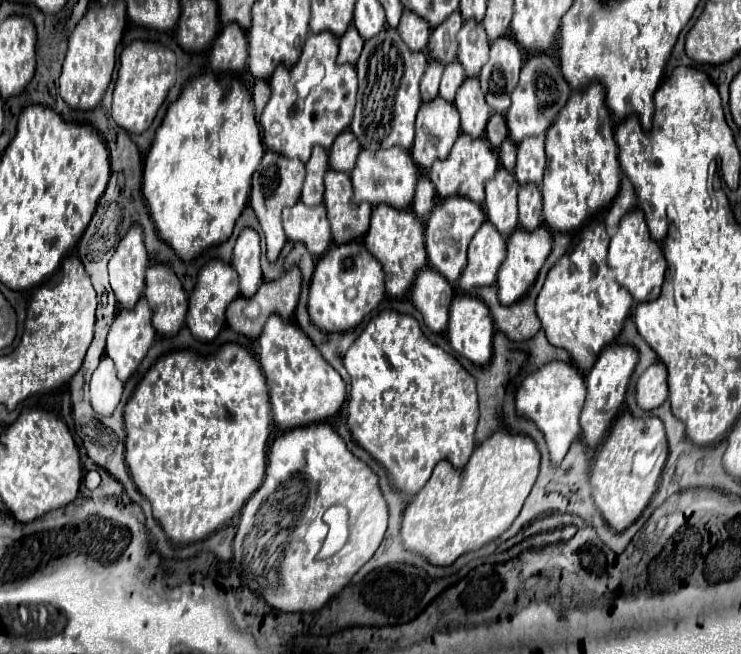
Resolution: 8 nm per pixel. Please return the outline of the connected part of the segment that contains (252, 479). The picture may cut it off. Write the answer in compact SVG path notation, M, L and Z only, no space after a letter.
M226 343L214 355L206 355L206 357L202 357L194 351L186 351L186 349L172 351L168 355L162 355L138 383L132 399L126 403L126 409L124 409L124 429L126 429L126 463L130 467L132 479L138 487L138 491L142 491L142 495L150 499L154 517L166 531L168 539L178 545L206 539L212 531L220 529L228 519L232 519L234 513L238 513L242 509L244 501L248 501L252 497L256 487L262 485L262 477L264 477L264 469L266 469L266 445L268 445L268 437L270 437L270 391L268 391L266 377L262 375L262 369L260 369L256 357L238 343Z

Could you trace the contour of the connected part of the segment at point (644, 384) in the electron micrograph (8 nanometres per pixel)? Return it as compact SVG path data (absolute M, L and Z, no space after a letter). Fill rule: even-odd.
M662 361L650 365L636 385L638 405L646 411L660 407L668 399L668 371Z

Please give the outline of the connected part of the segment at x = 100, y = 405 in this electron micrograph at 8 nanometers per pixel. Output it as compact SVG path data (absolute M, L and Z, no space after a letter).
M104 355L90 379L90 403L92 403L94 411L100 415L110 415L116 409L116 405L120 403L122 387L124 385L114 371L112 359L108 355Z

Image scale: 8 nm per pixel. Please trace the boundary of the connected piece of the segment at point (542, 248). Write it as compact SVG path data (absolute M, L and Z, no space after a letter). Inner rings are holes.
M544 225L538 227L538 231L526 231L522 227L518 227L508 237L508 255L502 263L502 271L498 271L498 281L496 281L498 297L500 297L502 305L510 305L516 299L522 299L526 295L530 285L536 281L536 275L542 269L546 257L550 255L550 249L552 249L552 235Z

